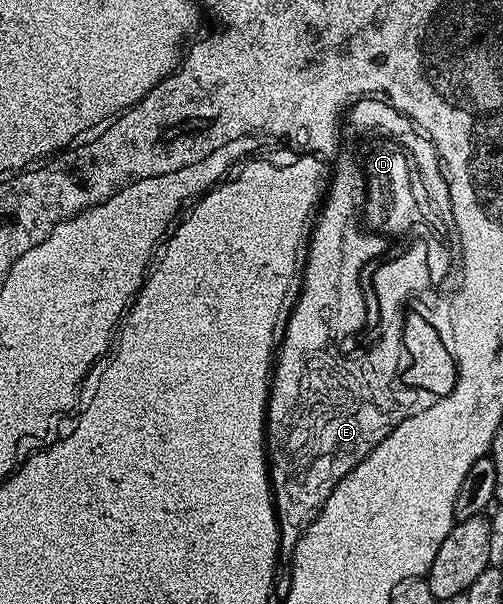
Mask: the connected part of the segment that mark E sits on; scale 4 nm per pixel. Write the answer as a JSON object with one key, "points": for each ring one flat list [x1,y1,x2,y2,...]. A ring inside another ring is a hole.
{"points":[[356,204,351,206,351,216,345,221,343,239,331,239,331,243,339,247,339,275,331,275,331,284,319,283,319,311,315,311,315,307,307,307,307,311,303,311,302,301,296,298,281,331,265,420,271,489,275,500,275,515,279,519,280,568,292,566,296,540,316,522,313,511,322,508,334,496,335,486,350,475,354,467,359,466,359,462,366,459,367,454,374,451,375,446,383,443,391,433,387,423,379,423,379,411,375,411,375,407,395,407,391,423,398,427,402,419,408,418,416,410,415,402,425,387,423,382,409,376,427,377,431,373,430,360,420,359,416,354,411,352,410,355,407,352,403,344,405,323,402,319,395,322,393,329,367,331,363,339,359,339,359,334,369,327,369,320,363,315,363,295,359,295,359,287,355,287,355,271,363,271,363,267,367,267,367,259,371,259,371,255,379,255,379,247,383,247,379,235,371,235,371,231,375,231,375,227,367,223,367,215,359,215],[347,383,355,383,355,387,359,387,359,395,363,395,371,407,347,407]]}

